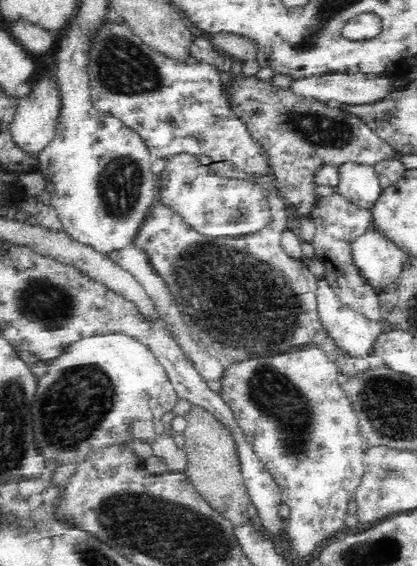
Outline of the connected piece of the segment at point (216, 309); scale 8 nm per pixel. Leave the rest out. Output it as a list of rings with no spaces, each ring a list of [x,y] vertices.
[[[278,194],[273,195],[272,200],[272,224],[249,235],[236,237],[204,236],[188,225],[178,213],[160,204],[142,226],[134,245],[148,249],[152,263],[164,277],[176,299],[181,320],[190,327],[191,334],[210,351],[231,356],[234,360],[248,360],[251,357],[274,356],[275,353],[286,352],[294,345],[314,343],[328,353],[330,360],[336,362],[340,373],[362,372],[368,368],[368,362],[344,352],[334,338],[328,335],[315,296],[317,276],[310,271],[302,258],[290,256],[281,245],[281,234],[287,226],[287,203]]]

